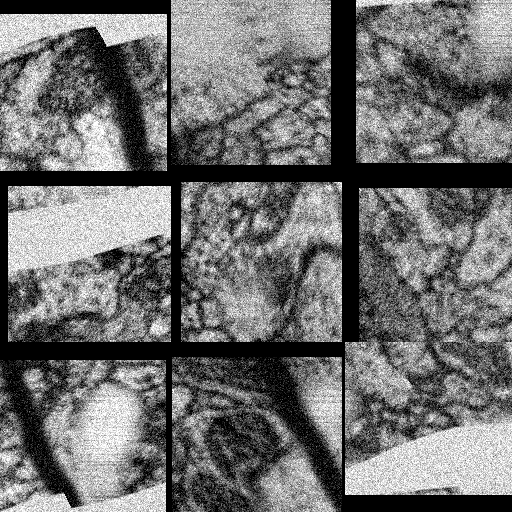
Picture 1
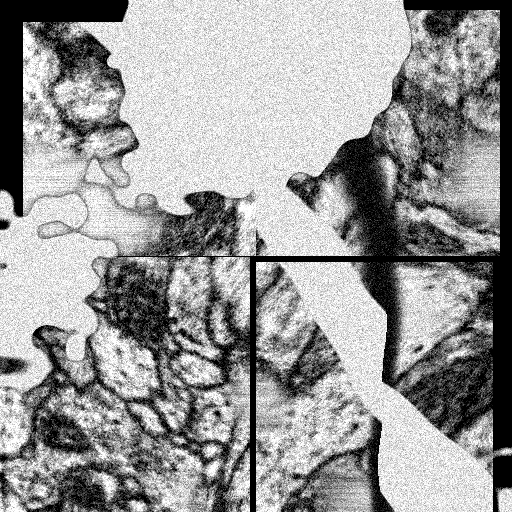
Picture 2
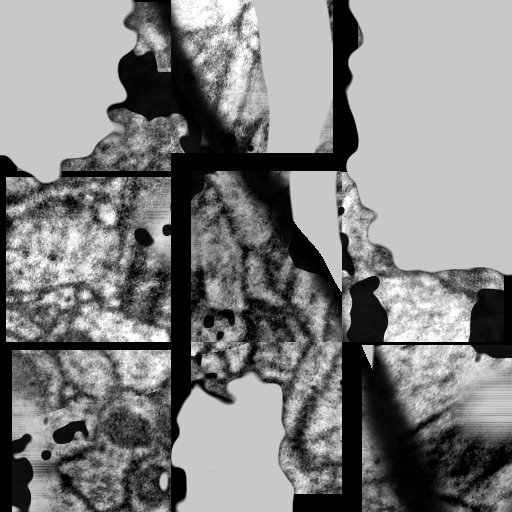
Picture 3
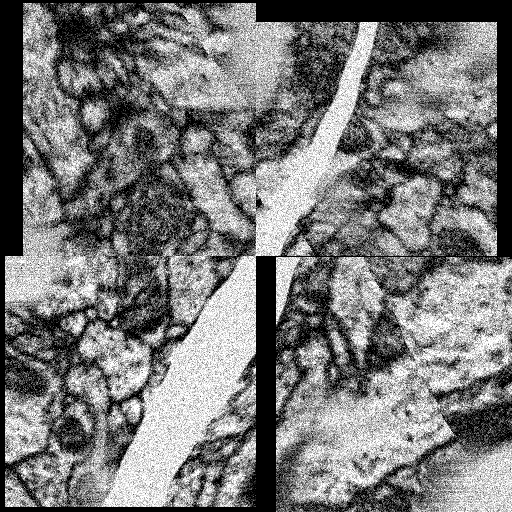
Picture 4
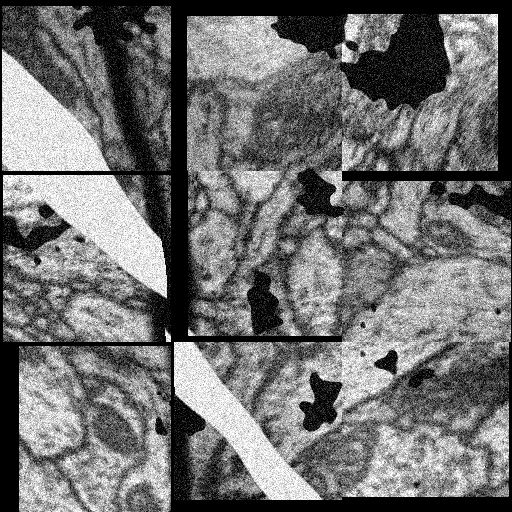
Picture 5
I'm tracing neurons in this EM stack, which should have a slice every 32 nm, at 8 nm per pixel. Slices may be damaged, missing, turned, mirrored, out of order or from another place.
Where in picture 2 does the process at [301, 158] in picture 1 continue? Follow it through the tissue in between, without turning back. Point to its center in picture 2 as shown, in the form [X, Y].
[195, 371]

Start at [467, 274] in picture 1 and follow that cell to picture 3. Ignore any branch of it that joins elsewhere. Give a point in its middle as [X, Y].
[351, 225]

